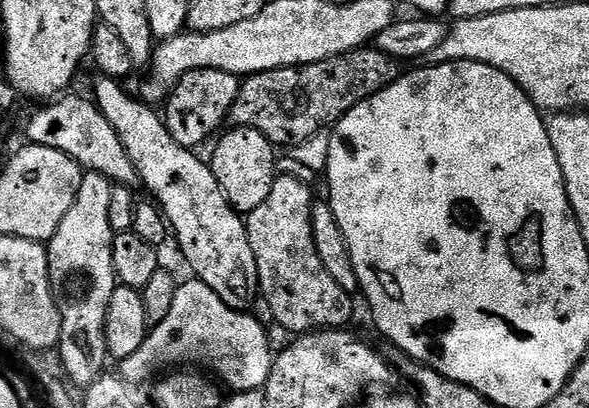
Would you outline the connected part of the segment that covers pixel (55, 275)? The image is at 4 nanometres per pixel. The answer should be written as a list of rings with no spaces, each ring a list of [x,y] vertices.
[[[86,171],[76,193],[76,201],[72,201],[72,209],[64,213],[64,221],[60,221],[60,229],[56,229],[50,238],[46,252],[50,288],[62,318],[56,350],[62,359],[67,380],[78,389],[92,386],[107,370],[106,318],[114,288],[119,286],[112,265],[115,233],[112,225],[108,225],[111,201],[110,179],[95,171]]]

